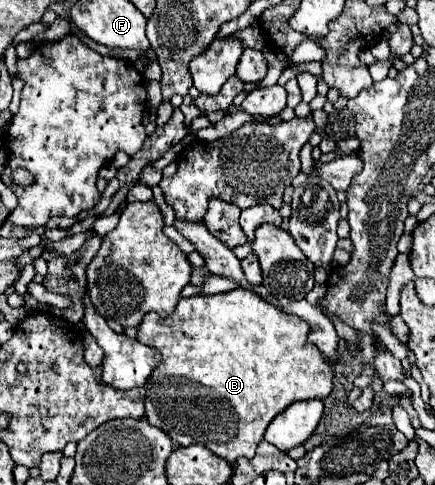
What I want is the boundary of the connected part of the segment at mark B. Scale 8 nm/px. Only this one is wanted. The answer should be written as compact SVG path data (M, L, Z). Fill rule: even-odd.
M246 288L218 296L180 298L168 318L160 318L154 312L146 314L138 326L138 340L162 354L162 362L146 382L146 420L168 432L172 442L200 442L230 464L240 456L252 458L276 414L298 400L324 400L334 390L334 368L308 340L308 334L308 322L282 312Z

